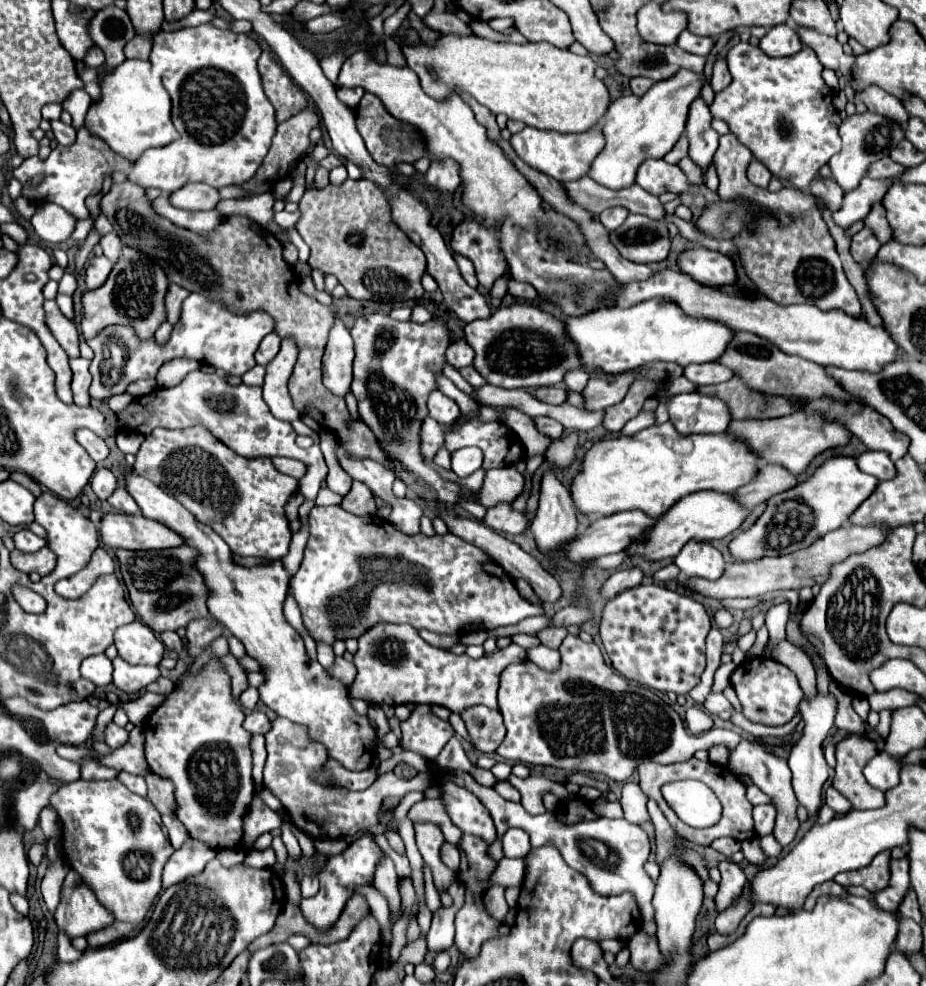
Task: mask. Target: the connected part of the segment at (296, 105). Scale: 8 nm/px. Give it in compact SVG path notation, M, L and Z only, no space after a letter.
M264 49L258 59L258 71L262 75L264 91L276 109L278 123L308 105L308 97L304 95L304 91L296 87L292 77L284 71L284 67L274 59L268 49Z

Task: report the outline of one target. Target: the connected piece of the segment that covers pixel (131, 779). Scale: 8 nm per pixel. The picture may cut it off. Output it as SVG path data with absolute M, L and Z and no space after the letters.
M122 771L122 773L118 773L118 779L120 779L132 793L146 797L146 781L144 781L142 775L132 775L132 773Z

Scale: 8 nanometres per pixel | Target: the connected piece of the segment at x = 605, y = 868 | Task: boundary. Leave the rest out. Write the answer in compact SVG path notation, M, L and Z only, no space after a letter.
M448 771L446 779L452 779L454 783L460 783L462 787L468 787L488 807L488 811L494 819L496 831L504 833L504 831L508 831L508 827L520 827L530 835L532 847L542 847L544 843L554 843L560 849L564 861L572 869L582 873L596 893L600 893L600 895L620 895L620 893L628 891L628 893L634 895L644 923L654 921L654 907L652 907L654 881L644 871L644 863L648 861L648 855L650 855L650 839L640 825L628 823L626 819L606 819L606 817L596 819L596 821L588 821L588 823L562 825L562 823L558 823L554 813L544 813L544 815L536 815L536 817L528 815L520 803L512 803L512 801L502 799L492 787L480 785L468 773Z

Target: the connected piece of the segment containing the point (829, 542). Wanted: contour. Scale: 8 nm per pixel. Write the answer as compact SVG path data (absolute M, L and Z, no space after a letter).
M844 523L840 529L820 537L816 543L812 543L806 549L798 549L794 553L778 555L778 557L762 557L754 561L734 561L726 567L724 575L716 581L708 579L694 579L688 577L684 581L684 589L712 597L712 599L726 599L726 597L760 597L770 591L782 591L782 589L802 589L802 587L814 587L816 583L824 583L828 579L828 571L832 563L844 561L844 557L852 553L866 551L868 547L874 547L876 543L884 541L888 529L882 527L856 527L850 523Z

